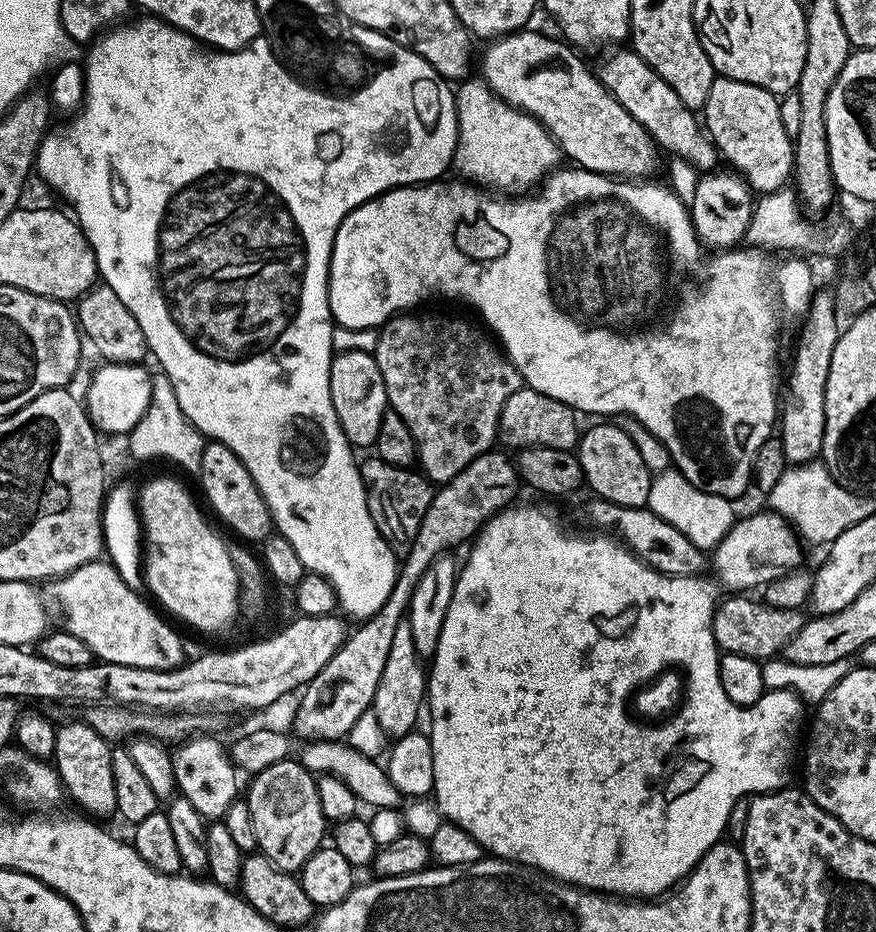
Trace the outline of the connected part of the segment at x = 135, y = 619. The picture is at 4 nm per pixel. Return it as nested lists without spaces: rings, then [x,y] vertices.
[[[107,559],[91,560],[78,566],[78,570],[47,581],[42,595],[51,611],[64,619],[63,631],[82,638],[97,661],[150,670],[170,670],[185,663],[179,634],[159,616],[161,613],[155,607],[152,609],[143,600],[139,591],[123,581],[118,569]]]

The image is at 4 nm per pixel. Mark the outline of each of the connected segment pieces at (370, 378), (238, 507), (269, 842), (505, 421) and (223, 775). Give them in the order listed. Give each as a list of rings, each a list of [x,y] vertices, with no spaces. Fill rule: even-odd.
[[[346,351],[337,353],[330,370],[330,394],[335,414],[349,444],[355,449],[373,447],[382,418],[388,411],[389,402],[385,382],[373,353]]]
[[[208,442],[204,445],[202,462],[198,473],[200,484],[212,503],[212,508],[237,532],[248,540],[263,542],[273,535],[274,525],[272,515],[246,466],[235,456],[225,445],[215,442]]]
[[[289,758],[255,773],[246,791],[250,818],[254,822],[256,846],[274,867],[299,873],[302,865],[321,848],[326,840],[326,821],[316,789],[317,777]]]
[[[521,386],[506,402],[500,411],[496,435],[505,449],[519,450],[534,446],[550,446],[554,450],[573,451],[579,445],[582,427],[578,421],[576,409],[566,402],[558,402],[558,398],[550,398],[538,390]]]
[[[197,734],[181,743],[180,749],[172,752],[174,778],[179,795],[185,796],[208,822],[223,821],[226,810],[238,798],[238,787],[234,776],[237,770],[231,755],[216,741],[212,734]]]

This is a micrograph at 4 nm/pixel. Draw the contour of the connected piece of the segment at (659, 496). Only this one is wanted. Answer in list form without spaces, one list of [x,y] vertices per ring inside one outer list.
[[[669,470],[653,475],[647,507],[658,518],[670,522],[674,530],[686,534],[694,546],[705,550],[714,550],[726,538],[738,519],[738,513],[732,509],[733,501],[726,496],[710,494],[698,486],[694,486],[679,470]]]

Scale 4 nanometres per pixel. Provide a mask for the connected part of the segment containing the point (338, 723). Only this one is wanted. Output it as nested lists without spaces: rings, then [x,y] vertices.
[[[489,450],[478,458],[474,458],[474,462],[470,462],[470,466],[466,466],[466,470],[462,470],[457,476],[450,478],[450,482],[439,485],[433,491],[430,510],[426,510],[426,518],[422,518],[422,526],[418,530],[416,541],[406,549],[405,556],[408,557],[405,560],[403,557],[402,563],[399,565],[396,581],[390,590],[390,598],[386,598],[386,602],[377,612],[349,631],[347,640],[336,651],[334,658],[330,658],[330,662],[326,662],[326,666],[322,666],[320,673],[310,683],[305,684],[299,693],[291,731],[297,732],[301,736],[299,738],[301,741],[343,741],[347,737],[354,722],[362,717],[364,711],[371,709],[374,690],[378,690],[378,678],[382,678],[382,669],[386,666],[386,658],[390,655],[394,630],[398,630],[398,626],[405,619],[408,603],[414,594],[414,586],[418,586],[418,578],[422,578],[422,574],[428,569],[430,562],[437,556],[452,550],[455,544],[460,544],[463,540],[471,541],[489,518],[509,507],[517,499],[516,487],[521,487],[522,481],[516,473],[515,463],[509,457],[507,460],[503,456],[503,454],[505,455],[503,451],[500,451],[501,453],[496,451]]]

